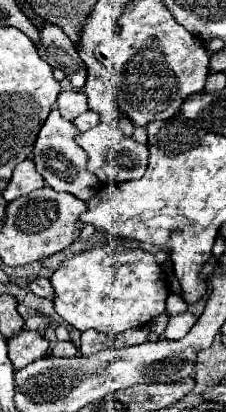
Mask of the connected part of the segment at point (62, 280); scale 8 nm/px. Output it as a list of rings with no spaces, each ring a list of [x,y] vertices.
[[[111,239],[103,246],[94,247],[90,251],[82,251],[82,253],[68,257],[56,269],[56,273],[50,277],[50,283],[52,283],[54,293],[56,293],[56,297],[54,297],[56,313],[66,323],[76,327],[78,331],[96,329],[96,331],[104,331],[104,333],[112,333],[112,335],[122,333],[122,331],[132,329],[132,327],[148,325],[154,317],[164,313],[166,297],[170,295],[166,273],[156,263],[154,255],[144,251],[144,249],[126,248],[125,242],[118,242],[118,239]]]

